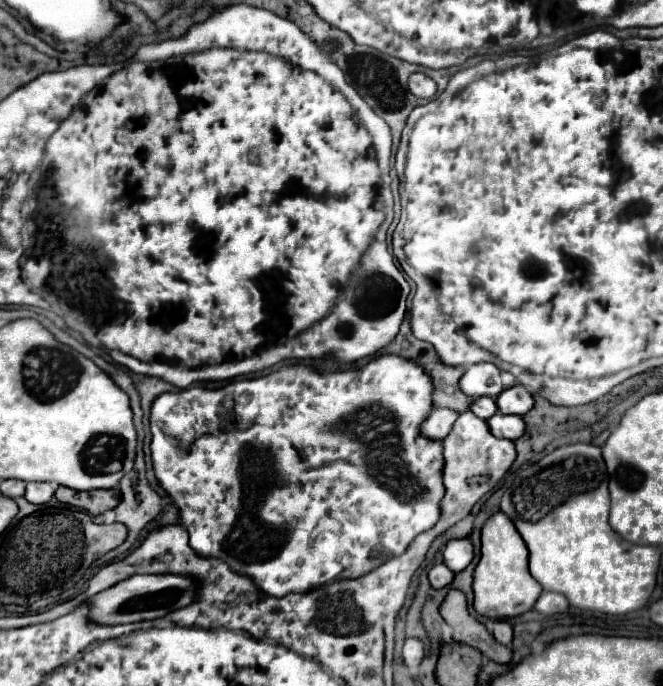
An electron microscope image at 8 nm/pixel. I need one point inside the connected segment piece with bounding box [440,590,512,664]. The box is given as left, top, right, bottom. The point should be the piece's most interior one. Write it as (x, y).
(467, 630)

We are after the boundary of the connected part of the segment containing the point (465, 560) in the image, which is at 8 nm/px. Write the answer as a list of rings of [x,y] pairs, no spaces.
[[[462,538],[462,540],[450,540],[444,548],[444,564],[454,572],[462,572],[474,558],[474,550],[470,540]]]

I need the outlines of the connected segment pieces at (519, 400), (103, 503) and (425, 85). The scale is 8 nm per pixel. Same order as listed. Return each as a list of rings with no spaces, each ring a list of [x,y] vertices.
[[[518,384],[518,386],[512,386],[512,388],[504,390],[498,396],[496,404],[498,404],[498,410],[502,414],[520,414],[520,416],[524,416],[526,412],[530,412],[530,406],[534,408],[534,398],[524,386]]]
[[[58,486],[56,488],[56,494],[54,494],[60,502],[64,504],[72,504],[72,506],[78,506],[78,508],[84,508],[88,510],[90,514],[102,514],[110,508],[114,508],[118,502],[120,502],[120,492],[118,490],[90,490],[90,492],[74,492],[70,488],[62,488]]]
[[[414,72],[414,74],[410,74],[410,78],[408,78],[408,90],[410,90],[414,96],[418,96],[418,98],[428,100],[428,98],[434,96],[436,84],[434,84],[434,80],[428,78],[426,74]]]

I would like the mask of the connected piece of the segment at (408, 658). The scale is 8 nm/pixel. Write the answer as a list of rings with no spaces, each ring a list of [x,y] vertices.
[[[406,638],[402,654],[404,654],[404,662],[406,662],[406,666],[410,670],[418,668],[418,664],[424,658],[424,644],[422,644],[422,640],[420,638]]]

